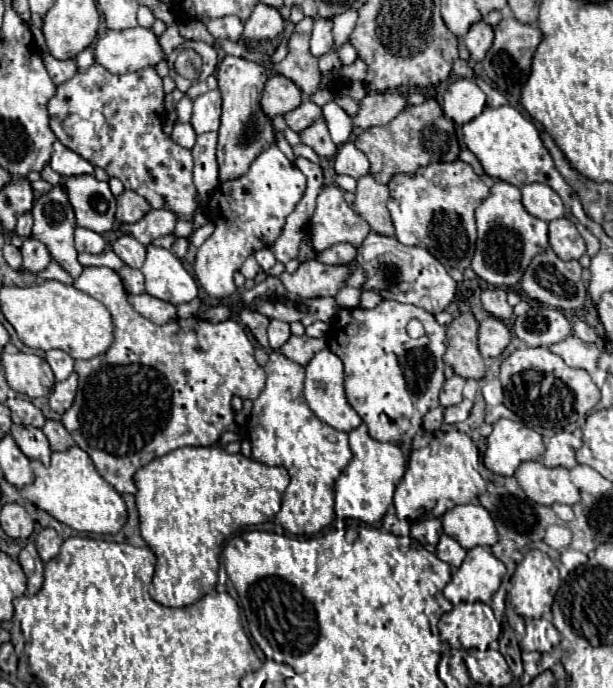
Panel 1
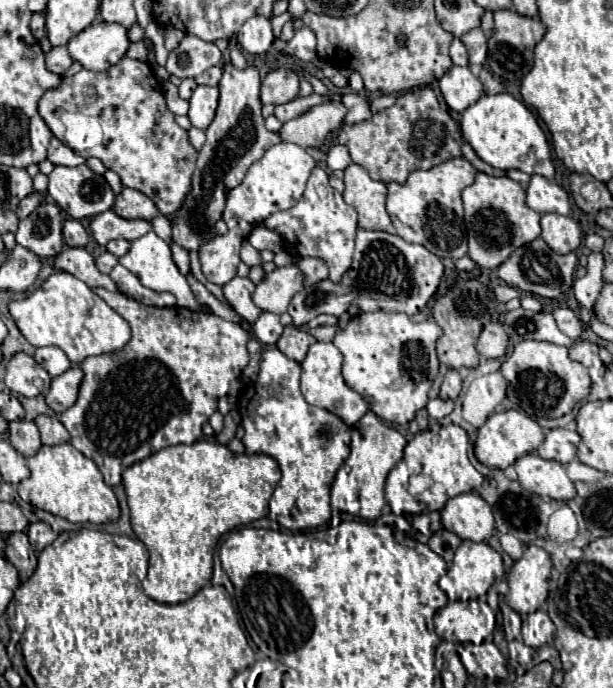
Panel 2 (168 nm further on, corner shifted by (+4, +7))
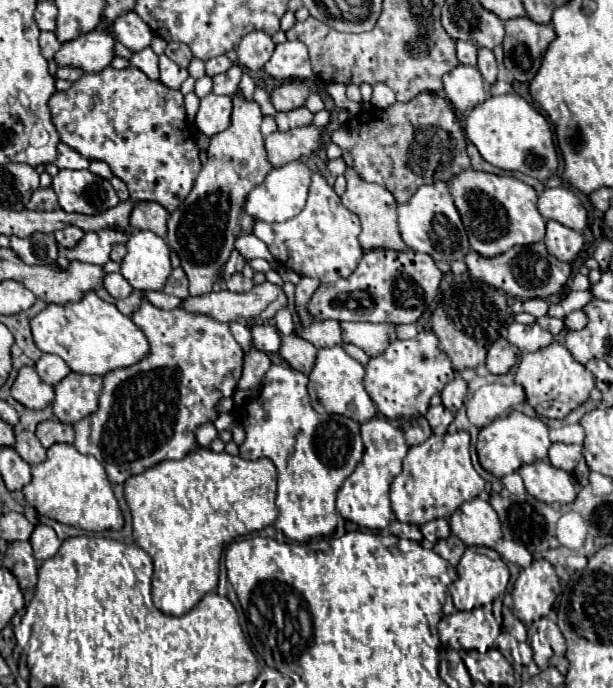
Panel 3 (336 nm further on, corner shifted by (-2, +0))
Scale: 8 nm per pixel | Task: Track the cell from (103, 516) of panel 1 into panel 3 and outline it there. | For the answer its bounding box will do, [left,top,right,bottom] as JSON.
[22,444,124,532]

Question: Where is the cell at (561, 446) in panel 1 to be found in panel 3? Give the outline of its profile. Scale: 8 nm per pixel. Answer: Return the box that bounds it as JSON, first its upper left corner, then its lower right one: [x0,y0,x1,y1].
[550,442,582,472]

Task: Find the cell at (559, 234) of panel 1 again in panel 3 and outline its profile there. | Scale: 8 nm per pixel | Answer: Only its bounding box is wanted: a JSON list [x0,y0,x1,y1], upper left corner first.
[544,220,584,262]

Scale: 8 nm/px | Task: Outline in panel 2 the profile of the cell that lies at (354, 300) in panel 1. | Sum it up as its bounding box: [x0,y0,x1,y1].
[262,167,358,281]

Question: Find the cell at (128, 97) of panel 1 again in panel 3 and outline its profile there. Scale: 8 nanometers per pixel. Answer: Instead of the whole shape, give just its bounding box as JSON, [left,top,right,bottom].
[48,66,202,212]

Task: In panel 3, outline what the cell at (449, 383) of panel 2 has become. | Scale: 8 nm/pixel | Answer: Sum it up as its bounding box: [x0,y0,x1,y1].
[442,376,466,412]

